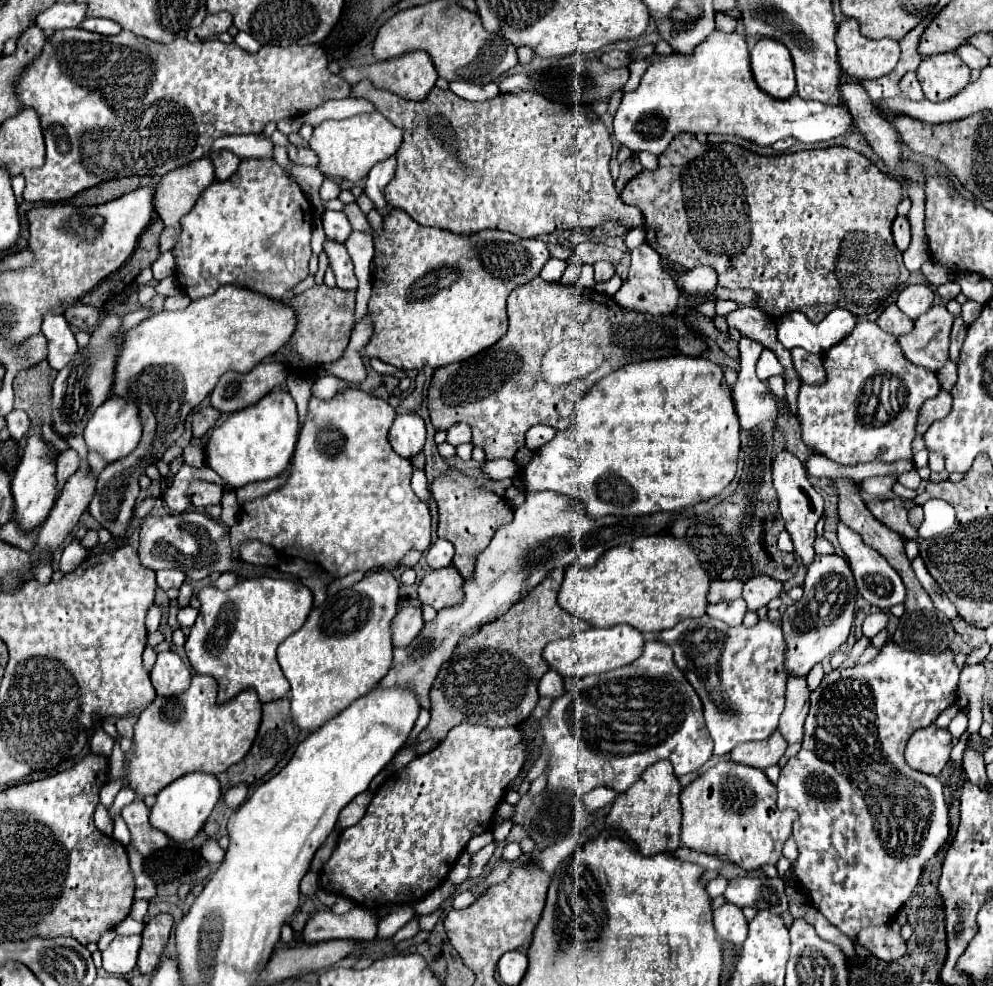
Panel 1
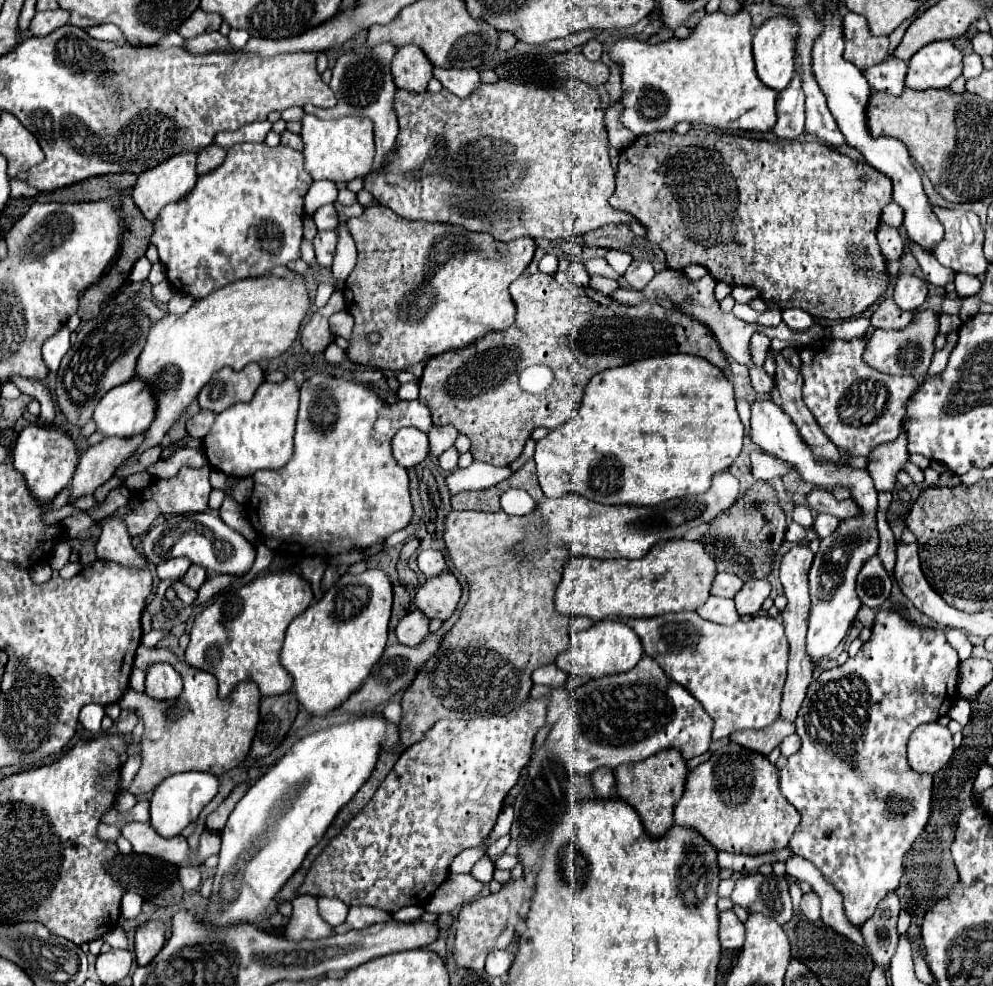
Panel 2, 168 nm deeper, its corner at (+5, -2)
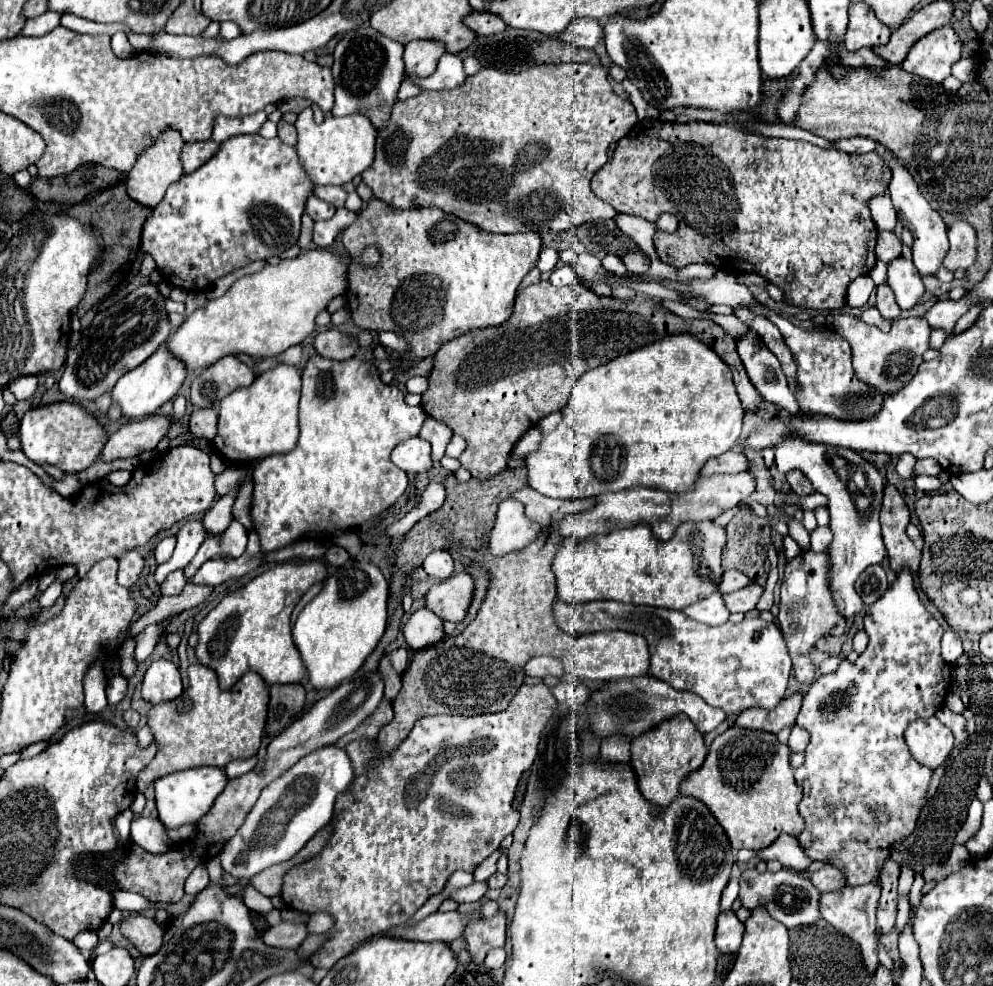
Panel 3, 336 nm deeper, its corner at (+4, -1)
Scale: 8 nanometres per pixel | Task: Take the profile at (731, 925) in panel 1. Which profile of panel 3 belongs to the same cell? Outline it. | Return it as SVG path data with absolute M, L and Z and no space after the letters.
M732 910L720 912L716 922L716 948L720 952L738 952L744 936L744 924Z

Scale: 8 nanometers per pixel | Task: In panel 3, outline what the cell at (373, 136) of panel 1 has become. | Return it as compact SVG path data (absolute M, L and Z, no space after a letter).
M306 108L298 114L296 120L296 130L298 130L298 156L304 162L306 172L310 172L310 178L314 180L316 186L320 184L346 184L354 176L362 174L364 170L370 168L374 162L374 146L376 146L376 136L378 130L366 120L366 116L344 116L344 118L334 118L328 116L322 124L316 124L312 118L312 110Z

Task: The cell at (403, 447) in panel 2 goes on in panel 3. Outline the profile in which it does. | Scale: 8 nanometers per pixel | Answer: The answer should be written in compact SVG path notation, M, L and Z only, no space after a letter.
M412 436L404 442L400 442L392 450L392 462L402 468L408 474L418 474L418 472L428 472L432 466L430 460L430 442L426 442L420 436Z

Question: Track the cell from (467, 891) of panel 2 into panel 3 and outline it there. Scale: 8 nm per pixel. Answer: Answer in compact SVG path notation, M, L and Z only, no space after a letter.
M472 882L470 886L464 886L464 888L458 888L450 894L450 898L458 904L464 904L464 902L478 902L482 900L484 892L486 892L486 882Z

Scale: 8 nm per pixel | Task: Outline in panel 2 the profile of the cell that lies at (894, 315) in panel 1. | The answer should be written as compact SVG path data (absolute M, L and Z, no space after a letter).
M887 297L879 303L877 311L871 315L871 325L881 327L881 329L903 329L905 325L909 325L911 319L913 319L911 311L899 309L895 301Z

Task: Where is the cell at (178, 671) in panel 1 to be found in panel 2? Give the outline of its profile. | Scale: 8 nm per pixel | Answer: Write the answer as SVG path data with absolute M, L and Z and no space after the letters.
M155 663L145 677L145 695L153 699L175 699L183 689L181 675L169 663Z

